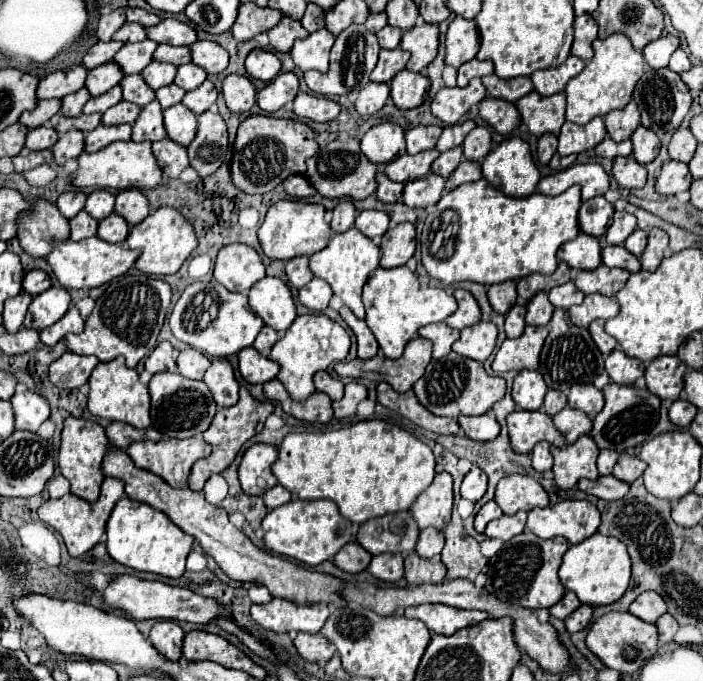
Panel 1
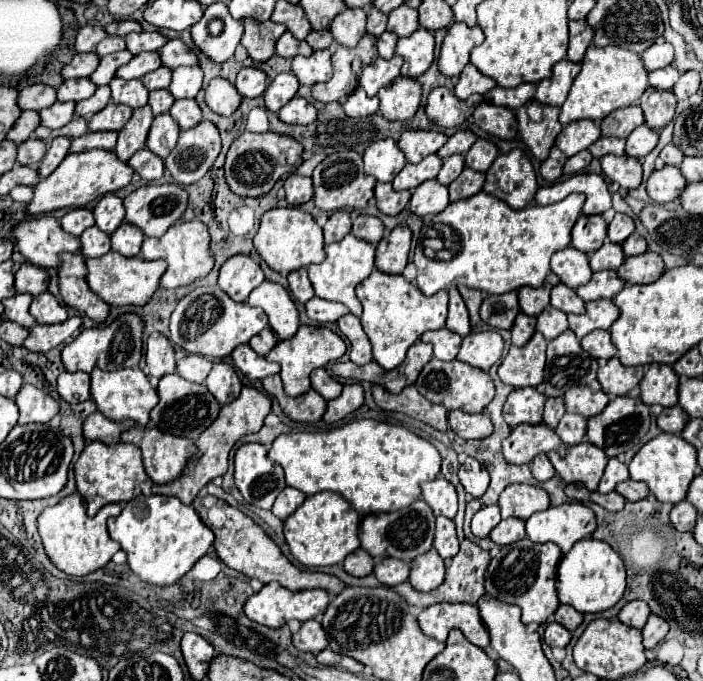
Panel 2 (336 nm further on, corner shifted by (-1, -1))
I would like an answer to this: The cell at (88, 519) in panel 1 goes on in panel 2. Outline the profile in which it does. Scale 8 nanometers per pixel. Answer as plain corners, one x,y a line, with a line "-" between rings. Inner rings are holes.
79,493
67,495
57,505
47,507
39,515
37,527
39,527
39,535
43,539
43,547
49,555
49,559
61,571
65,571
69,575
87,575
91,571
101,569
121,549
121,545
117,545
107,533
107,519
117,513
121,513
121,505
109,503
103,509
99,509
99,513
95,517
87,517
85,501

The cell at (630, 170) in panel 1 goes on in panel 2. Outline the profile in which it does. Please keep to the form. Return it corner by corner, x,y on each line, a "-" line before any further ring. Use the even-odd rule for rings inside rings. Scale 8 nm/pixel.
605,155
601,157
603,173
619,183
623,189
637,189
641,185
641,163
629,155

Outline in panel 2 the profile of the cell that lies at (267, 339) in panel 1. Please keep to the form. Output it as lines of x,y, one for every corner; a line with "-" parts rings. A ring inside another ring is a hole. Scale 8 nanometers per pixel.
265,327
261,333
257,333
257,337
253,337
253,339
249,341
249,345
251,345
259,355
267,355
267,353
275,347
275,343
277,343
277,337
275,337
275,333
273,333
269,327

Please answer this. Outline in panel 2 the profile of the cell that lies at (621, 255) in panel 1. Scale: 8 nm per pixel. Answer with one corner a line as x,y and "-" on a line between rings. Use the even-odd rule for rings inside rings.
605,241
603,247
599,247
595,253
591,253
589,257
589,263
593,267
593,271
603,271
603,269
619,269
625,261
625,253
621,249
621,245
617,243
611,243
611,241

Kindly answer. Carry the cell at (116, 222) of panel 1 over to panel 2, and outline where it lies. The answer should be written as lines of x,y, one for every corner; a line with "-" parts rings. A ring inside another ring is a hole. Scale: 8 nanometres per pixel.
123,223
113,235
111,235
111,247
115,251
119,251
121,255
127,257
135,257
141,251
141,243
143,243
143,233
141,229
137,229
131,223

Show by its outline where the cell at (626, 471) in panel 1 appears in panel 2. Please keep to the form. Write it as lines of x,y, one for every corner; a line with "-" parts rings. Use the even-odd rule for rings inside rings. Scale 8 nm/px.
627,479
627,481
621,481
617,487
615,487
617,493
621,493
627,501
639,501
643,497
649,495
649,487
643,483
643,481
633,481
633,479

